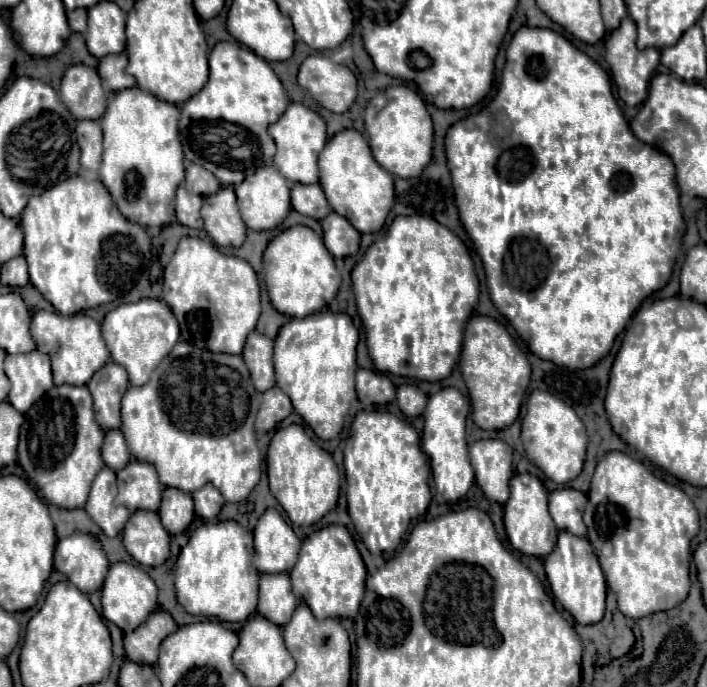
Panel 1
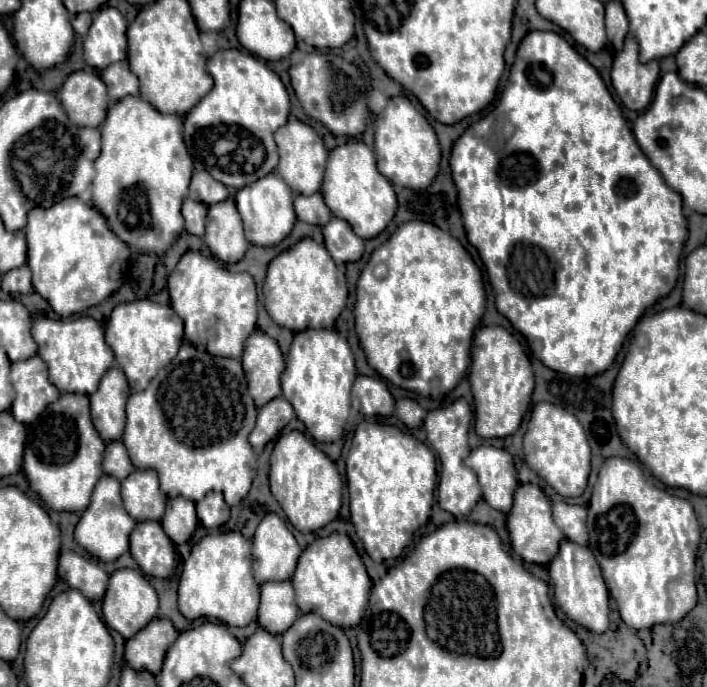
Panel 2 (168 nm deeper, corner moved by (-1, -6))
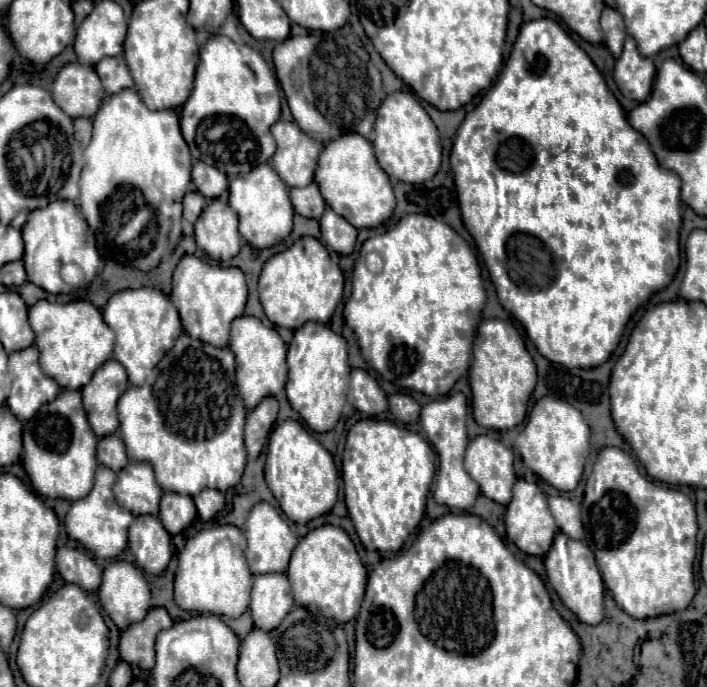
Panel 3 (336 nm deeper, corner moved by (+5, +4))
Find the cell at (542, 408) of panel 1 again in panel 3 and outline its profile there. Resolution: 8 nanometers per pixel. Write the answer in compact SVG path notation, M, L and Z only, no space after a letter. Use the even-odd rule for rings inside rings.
M545 396L535 402L523 432L515 440L515 448L519 450L521 458L525 456L525 466L541 476L547 484L561 492L571 492L577 488L583 476L585 460L589 458L589 426L577 408L565 404L563 400Z

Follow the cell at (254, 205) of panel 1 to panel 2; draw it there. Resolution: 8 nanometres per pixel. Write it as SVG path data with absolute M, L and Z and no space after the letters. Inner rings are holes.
M267 174L259 178L259 182L253 182L251 186L245 186L243 190L237 192L237 210L243 218L245 234L251 244L257 246L275 246L279 244L289 232L293 230L295 224L295 210L293 210L293 192L291 188L279 178L277 174Z

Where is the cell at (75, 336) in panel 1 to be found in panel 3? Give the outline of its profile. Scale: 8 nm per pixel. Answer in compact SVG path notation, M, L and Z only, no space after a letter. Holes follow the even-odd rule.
M39 300L29 308L29 324L35 332L35 346L41 352L41 370L53 378L63 390L81 390L93 372L113 356L115 336L105 324L97 306L85 300L57 304Z

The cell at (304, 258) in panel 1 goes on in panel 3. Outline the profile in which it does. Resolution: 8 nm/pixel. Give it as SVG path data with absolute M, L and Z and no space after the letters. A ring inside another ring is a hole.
M305 236L305 238L297 240L291 248L275 254L263 266L263 272L259 276L259 298L261 298L261 304L263 304L267 318L273 324L297 330L309 320L321 322L321 324L327 324L331 320L331 316L333 316L333 312L335 312L335 308L343 296L343 282L345 282L343 272L339 270L339 266L331 266L331 258L329 258L329 252L325 250L325 246L317 238Z

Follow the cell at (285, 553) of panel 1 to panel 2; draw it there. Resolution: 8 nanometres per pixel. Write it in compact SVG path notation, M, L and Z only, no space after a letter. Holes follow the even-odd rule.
M267 514L253 536L253 572L257 584L291 580L301 546L277 514Z

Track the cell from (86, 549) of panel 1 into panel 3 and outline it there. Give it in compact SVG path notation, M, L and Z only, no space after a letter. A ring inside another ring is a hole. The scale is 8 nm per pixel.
M63 546L57 550L57 572L65 578L65 582L77 584L87 592L97 592L101 584L101 568L91 556L77 548Z

